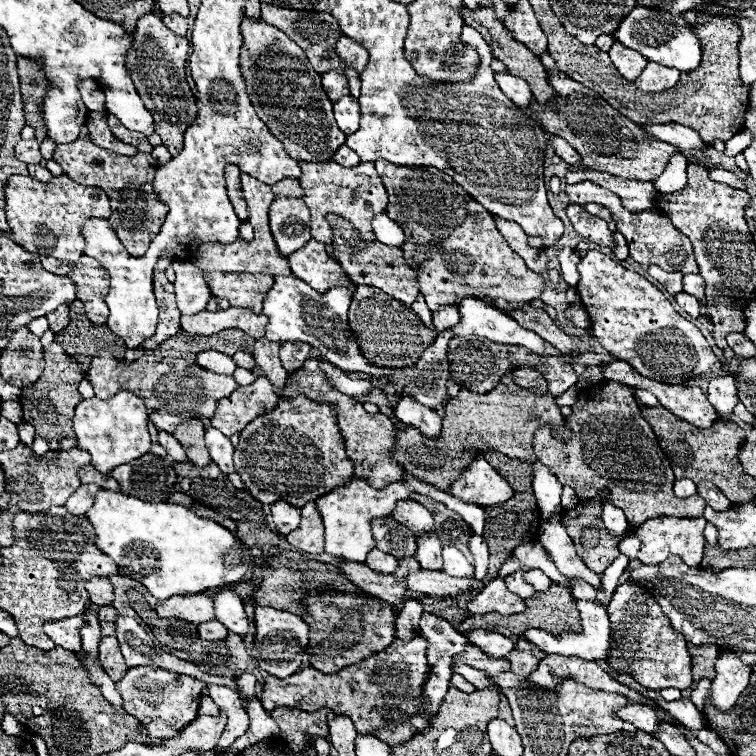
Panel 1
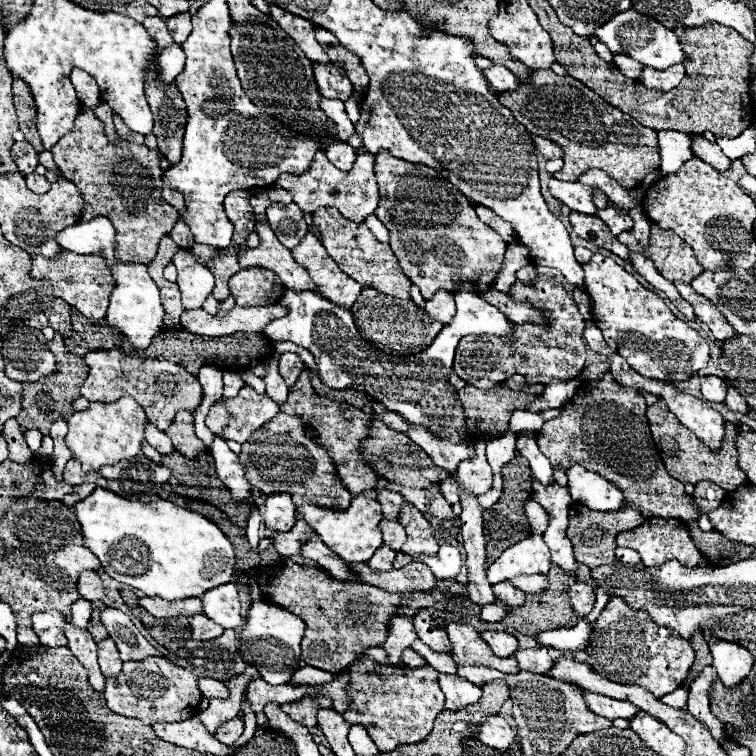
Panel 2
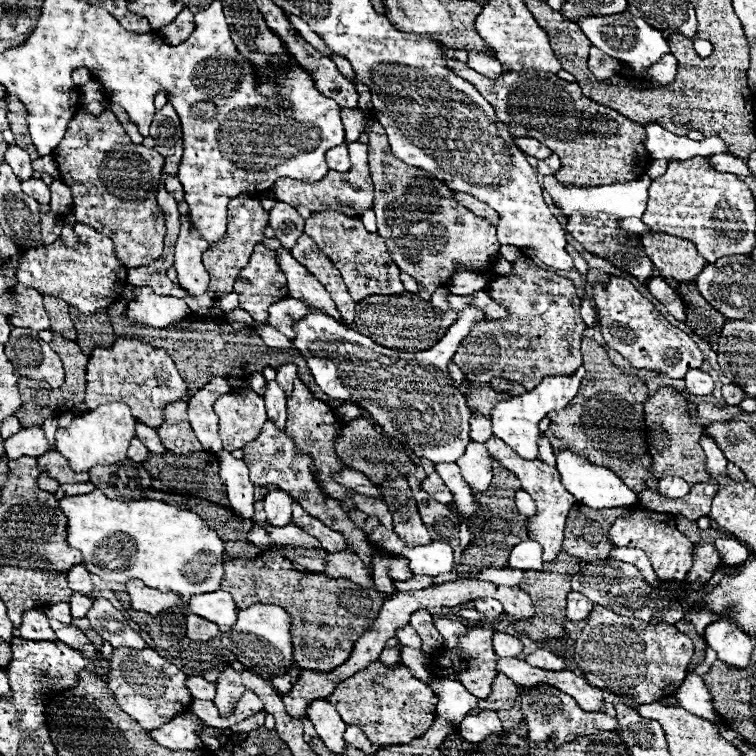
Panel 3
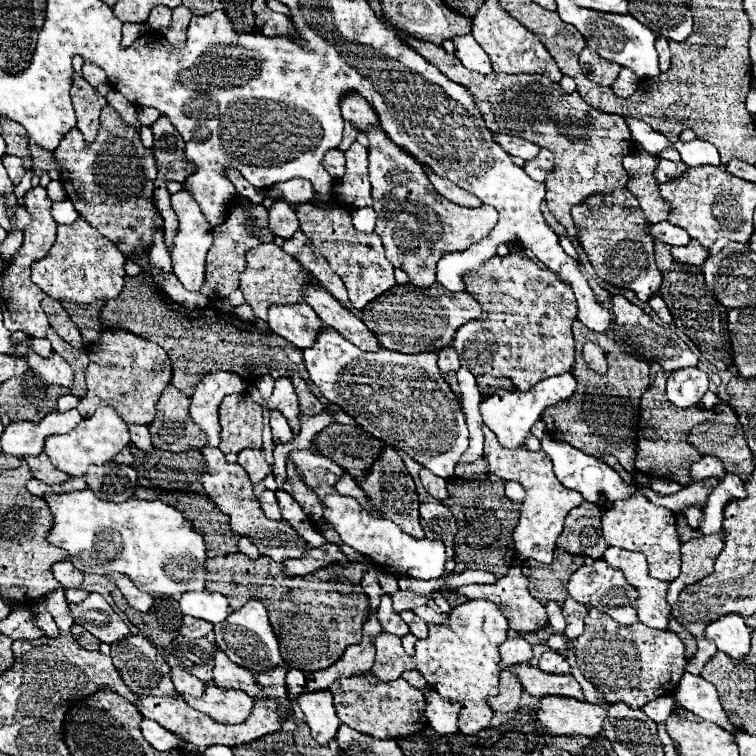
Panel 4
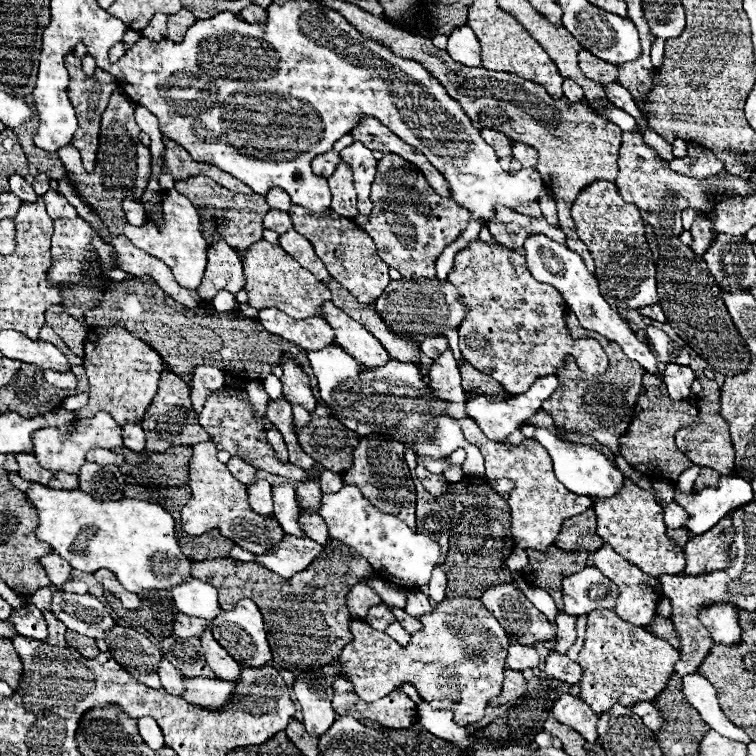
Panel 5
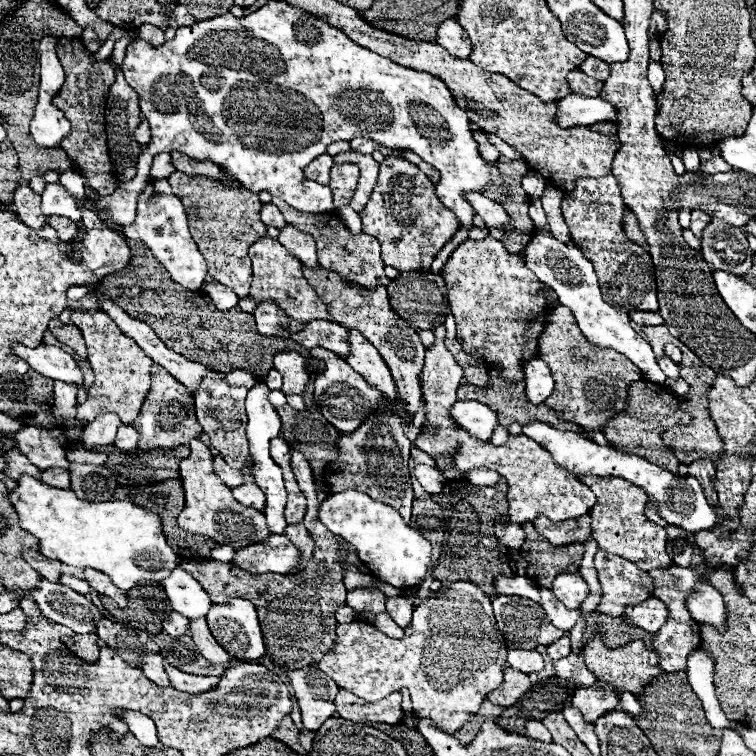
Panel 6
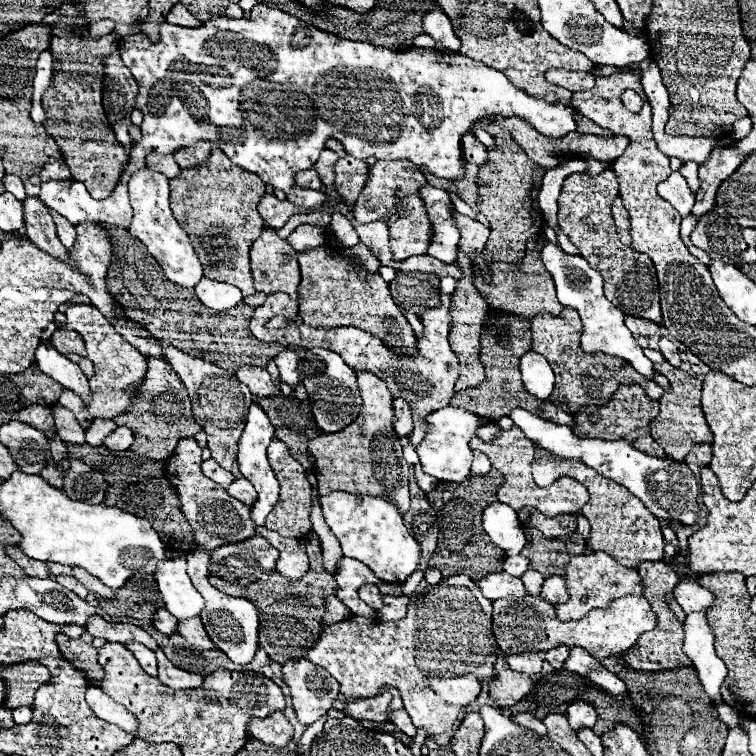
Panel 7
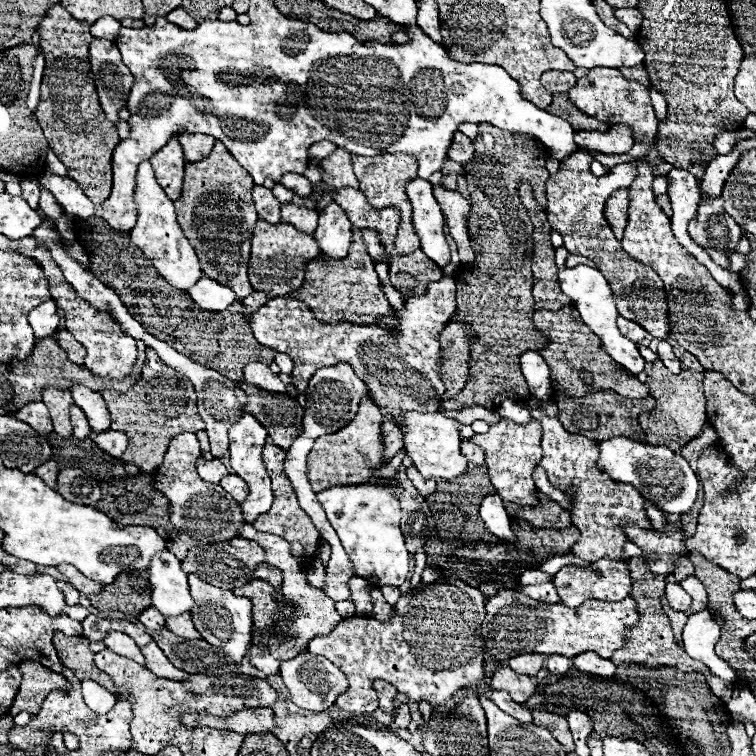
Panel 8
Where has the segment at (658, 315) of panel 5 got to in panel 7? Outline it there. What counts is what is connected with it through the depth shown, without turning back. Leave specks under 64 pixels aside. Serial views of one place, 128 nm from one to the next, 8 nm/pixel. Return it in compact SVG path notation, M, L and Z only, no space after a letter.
M626 316L624 322L634 332L634 336L652 336L652 334L656 334L660 330L660 324L650 322L650 320L640 320L636 316Z

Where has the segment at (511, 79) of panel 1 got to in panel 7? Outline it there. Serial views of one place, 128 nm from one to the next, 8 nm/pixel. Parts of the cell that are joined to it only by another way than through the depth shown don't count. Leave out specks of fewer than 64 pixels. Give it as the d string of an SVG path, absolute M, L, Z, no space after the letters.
M432 10L424 16L424 32L428 36L432 36L440 46L444 46L450 52L458 52L460 50L460 40L456 40L456 34L452 30L450 18L442 12L442 10Z

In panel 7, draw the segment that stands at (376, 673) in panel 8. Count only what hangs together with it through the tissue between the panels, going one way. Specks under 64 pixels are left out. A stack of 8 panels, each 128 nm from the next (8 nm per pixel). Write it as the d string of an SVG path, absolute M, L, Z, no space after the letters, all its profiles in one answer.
M408 604L406 618L400 622L376 622L352 616L346 622L336 622L324 628L320 642L312 646L306 658L316 666L328 670L340 682L336 710L342 708L344 698L372 698L378 696L384 686L392 686L400 690L404 708L416 728L424 728L428 734L444 734L454 726L460 710L478 698L482 686L494 680L494 662L498 660L496 650L498 648L480 648L480 652L476 652L476 660L472 660L472 664L480 664L480 672L460 672L460 676L444 676L444 672L428 672L428 668L420 668L420 664L416 664L416 604Z

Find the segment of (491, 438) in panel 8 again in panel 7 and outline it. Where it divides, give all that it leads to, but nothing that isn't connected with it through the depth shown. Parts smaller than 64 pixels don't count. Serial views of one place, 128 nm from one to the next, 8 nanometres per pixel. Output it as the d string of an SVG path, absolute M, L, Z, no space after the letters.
M514 426L512 430L502 430L500 436L494 440L494 444L486 444L484 440L474 438L471 440L469 447L471 450L484 452L490 458L492 468L496 468L496 470L500 470L504 474L506 480L500 486L498 500L504 502L504 504L508 504L516 512L520 512L522 508L538 508L544 516L556 518L556 516L562 516L562 514L580 514L582 508L584 508L584 504L590 500L588 490L580 482L576 482L574 478L570 478L570 476L560 476L548 488L536 486L536 482L532 478L532 462L536 460L536 448L524 436L524 432L518 426Z

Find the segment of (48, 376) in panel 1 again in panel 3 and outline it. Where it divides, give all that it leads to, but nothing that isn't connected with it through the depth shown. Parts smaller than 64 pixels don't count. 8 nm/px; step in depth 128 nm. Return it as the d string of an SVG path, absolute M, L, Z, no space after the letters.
M53 333L53 339L50 342L51 348L57 352L61 358L65 369L64 384L60 388L50 388L50 384L40 382L40 380L26 380L22 378L18 388L20 388L20 396L22 396L22 408L20 412L16 412L16 418L20 420L20 424L24 428L30 426L42 426L44 420L60 416L70 412L78 402L82 402L84 398L84 388L86 388L86 368L89 356L86 356L75 341L66 340L58 333Z

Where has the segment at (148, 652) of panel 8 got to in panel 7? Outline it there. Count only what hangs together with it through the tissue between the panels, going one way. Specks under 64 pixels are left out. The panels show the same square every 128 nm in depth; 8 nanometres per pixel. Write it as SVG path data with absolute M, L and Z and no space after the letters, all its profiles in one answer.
M156 650L156 658L158 658L158 678L168 684L170 688L176 690L188 690L188 688L200 688L204 682L204 676L194 674L194 672L186 672L176 668L162 650Z

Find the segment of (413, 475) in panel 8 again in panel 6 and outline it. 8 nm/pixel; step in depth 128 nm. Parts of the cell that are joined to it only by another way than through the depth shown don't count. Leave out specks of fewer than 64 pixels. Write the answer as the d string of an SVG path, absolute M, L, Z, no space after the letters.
M418 464L414 468L414 474L418 478L418 482L422 484L422 488L430 494L440 494L442 492L442 486L444 486L444 476L440 470L436 468L430 468L430 466L424 466L424 464Z

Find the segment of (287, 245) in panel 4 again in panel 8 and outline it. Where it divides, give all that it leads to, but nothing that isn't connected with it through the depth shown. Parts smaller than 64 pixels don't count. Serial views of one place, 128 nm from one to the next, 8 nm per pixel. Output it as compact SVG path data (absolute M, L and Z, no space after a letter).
M293 203L281 205L281 215L288 224L298 228L304 234L314 234L318 224L318 213L315 209L309 209L305 206L296 206Z

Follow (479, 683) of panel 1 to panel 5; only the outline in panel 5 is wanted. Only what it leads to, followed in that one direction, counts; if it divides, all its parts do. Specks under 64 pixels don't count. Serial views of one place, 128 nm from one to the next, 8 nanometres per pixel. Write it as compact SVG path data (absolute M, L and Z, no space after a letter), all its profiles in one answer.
M386 604L374 606L374 608L368 612L368 616L364 618L364 622L368 622L368 624L370 624L372 628L376 628L376 630L386 630L394 620L396 620L396 618L394 618L392 610L390 610Z

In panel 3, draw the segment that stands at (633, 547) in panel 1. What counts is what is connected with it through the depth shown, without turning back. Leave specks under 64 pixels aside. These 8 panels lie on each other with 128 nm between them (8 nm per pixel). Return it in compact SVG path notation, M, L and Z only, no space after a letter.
M612 548L612 558L620 560L620 562L634 564L642 572L642 576L644 576L646 582L658 584L658 576L652 570L652 564L650 564L648 556L640 548Z

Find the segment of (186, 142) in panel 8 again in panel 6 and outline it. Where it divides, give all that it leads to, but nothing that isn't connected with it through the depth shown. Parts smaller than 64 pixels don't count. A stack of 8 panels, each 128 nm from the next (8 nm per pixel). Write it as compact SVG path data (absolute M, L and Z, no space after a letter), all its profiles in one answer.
M172 152L172 164L176 166L176 170L188 174L188 176L208 176L214 180L222 178L222 172L216 164L212 162L200 162L200 160L192 160L190 156L186 156L184 152Z

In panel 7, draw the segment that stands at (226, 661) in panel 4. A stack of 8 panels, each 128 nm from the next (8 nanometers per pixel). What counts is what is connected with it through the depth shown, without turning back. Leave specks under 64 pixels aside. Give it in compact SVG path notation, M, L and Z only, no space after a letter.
M196 616L192 620L180 620L178 622L178 634L184 636L194 646L202 646L204 650L214 650L216 648L216 644L212 644L212 640L208 638L200 616Z

